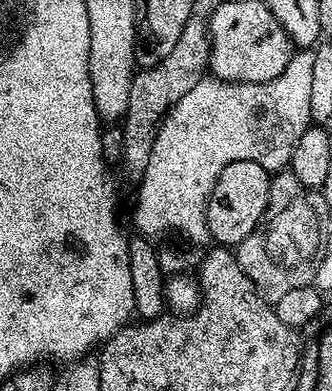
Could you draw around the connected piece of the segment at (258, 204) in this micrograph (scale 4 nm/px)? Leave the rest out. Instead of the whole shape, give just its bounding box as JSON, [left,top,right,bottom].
[207,161,270,246]

